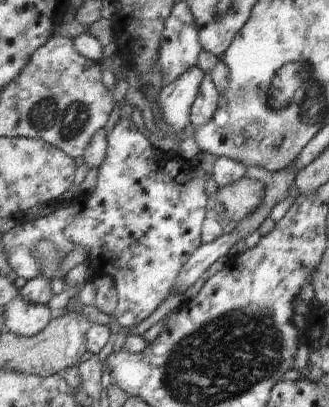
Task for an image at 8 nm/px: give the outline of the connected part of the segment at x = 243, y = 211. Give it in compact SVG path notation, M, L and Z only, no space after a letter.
M244 177L236 184L222 186L216 192L216 203L224 206L224 214L238 224L250 216L264 200L265 185L252 178Z

